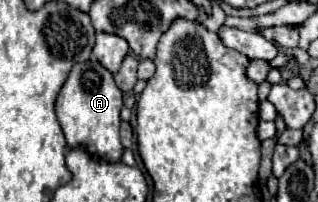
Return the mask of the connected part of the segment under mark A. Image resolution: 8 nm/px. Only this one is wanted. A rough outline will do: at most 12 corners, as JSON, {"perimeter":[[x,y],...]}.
{"perimeter":[[94,57],[56,99],[68,147],[120,161],[122,91]]}

